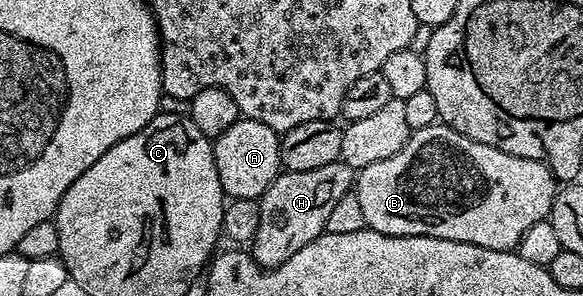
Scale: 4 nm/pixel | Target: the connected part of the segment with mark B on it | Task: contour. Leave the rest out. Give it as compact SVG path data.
M438 121L427 129L419 129L410 134L407 145L395 153L395 157L387 157L387 161L375 161L375 165L367 165L355 175L355 193L359 197L359 205L363 209L363 221L366 228L378 231L384 235L426 235L436 239L447 241L459 241L467 245L479 245L483 249L492 251L512 251L519 246L521 238L533 225L549 218L549 210L553 204L553 198L559 190L559 181L551 173L547 165L539 161L531 161L527 157L515 157L511 153L503 153L503 149L495 149L491 145L483 145L479 141L471 141L471 137L463 137L455 129L446 127Z

